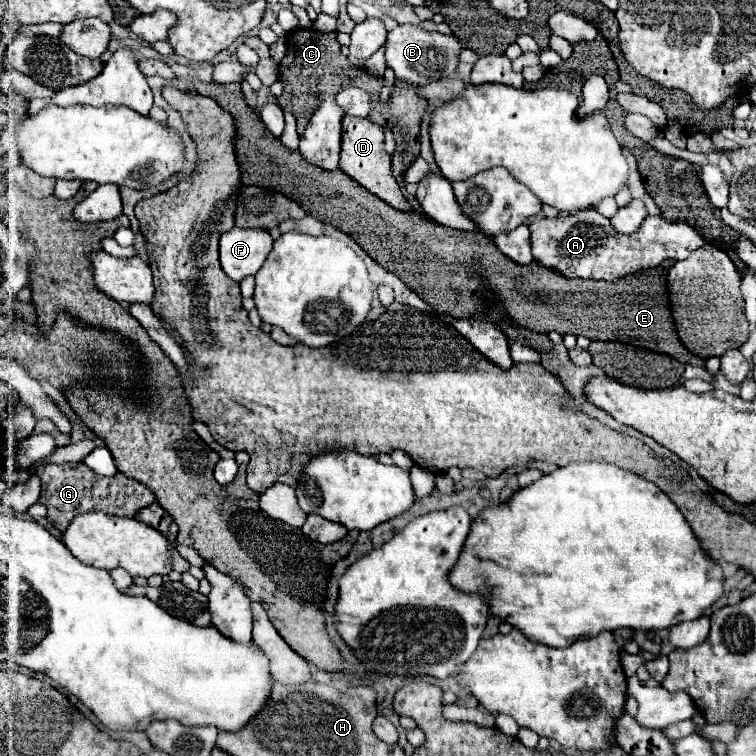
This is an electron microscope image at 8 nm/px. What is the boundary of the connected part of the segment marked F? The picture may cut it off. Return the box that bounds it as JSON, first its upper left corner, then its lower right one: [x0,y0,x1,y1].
[220,227,272,281]

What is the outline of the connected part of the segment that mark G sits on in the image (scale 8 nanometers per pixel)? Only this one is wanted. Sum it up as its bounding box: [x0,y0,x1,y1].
[34,463,156,531]

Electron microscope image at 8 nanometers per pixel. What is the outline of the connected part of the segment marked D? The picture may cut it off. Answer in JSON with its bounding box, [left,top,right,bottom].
[340,115,412,211]

